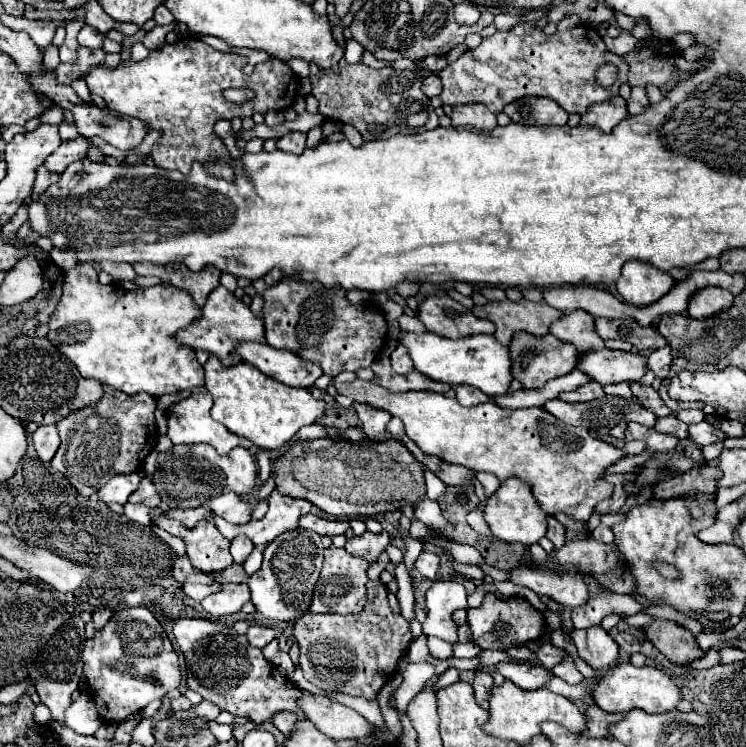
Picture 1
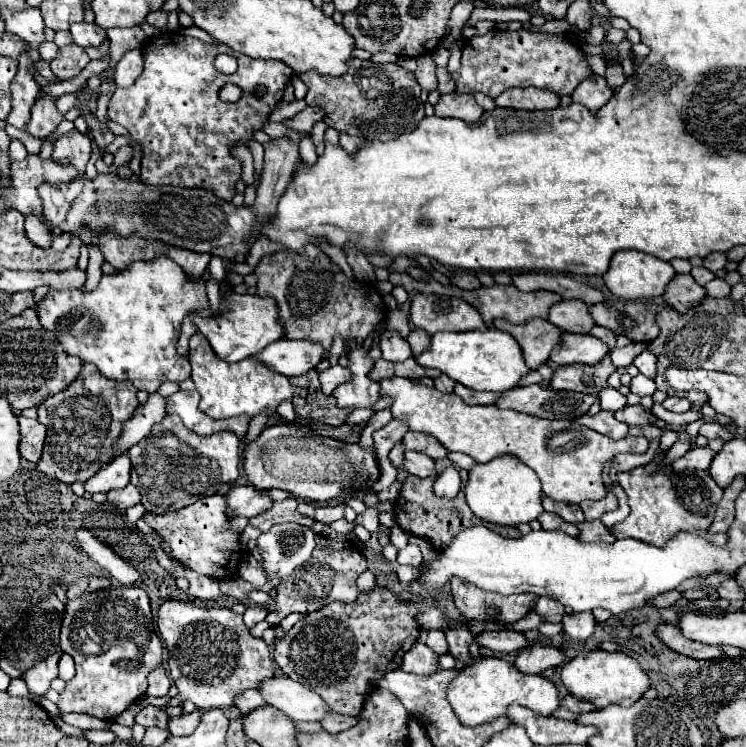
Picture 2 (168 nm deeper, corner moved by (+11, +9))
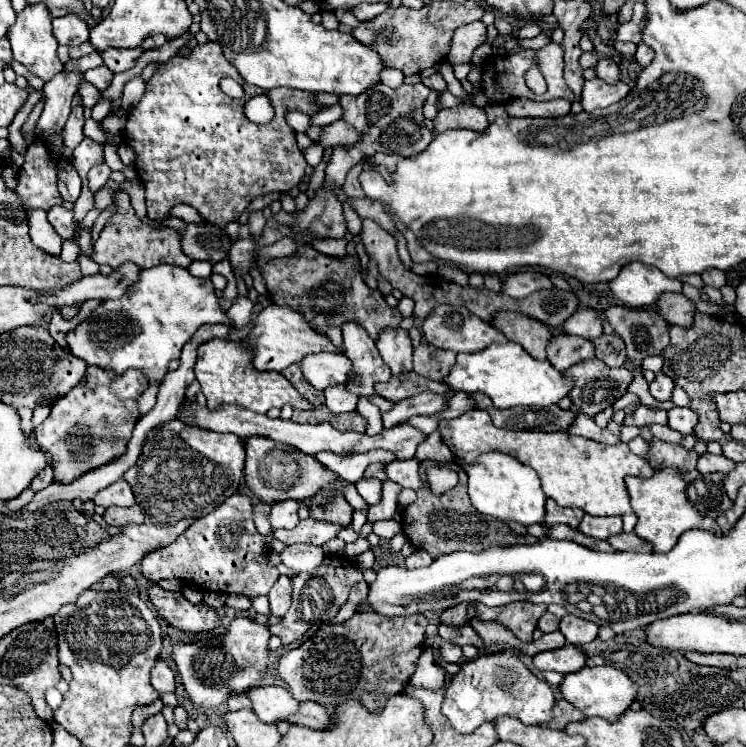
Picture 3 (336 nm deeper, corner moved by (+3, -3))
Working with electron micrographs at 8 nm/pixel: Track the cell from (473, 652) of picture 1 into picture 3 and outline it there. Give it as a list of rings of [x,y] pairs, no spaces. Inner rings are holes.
[[[426,648],[416,664],[416,672],[410,678],[412,686],[420,686],[420,688],[434,688],[440,690],[444,686],[444,670],[434,662],[432,650]]]

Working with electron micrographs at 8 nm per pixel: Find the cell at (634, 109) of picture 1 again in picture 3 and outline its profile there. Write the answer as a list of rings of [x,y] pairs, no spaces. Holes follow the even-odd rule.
[[[600,58],[596,64],[596,76],[608,84],[620,82],[620,68],[612,58]]]

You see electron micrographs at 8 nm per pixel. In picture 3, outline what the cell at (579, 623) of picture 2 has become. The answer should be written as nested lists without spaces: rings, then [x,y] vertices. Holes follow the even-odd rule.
[[[566,614],[564,618],[560,618],[560,632],[566,636],[568,644],[582,646],[586,642],[592,642],[598,636],[598,626],[584,618]]]

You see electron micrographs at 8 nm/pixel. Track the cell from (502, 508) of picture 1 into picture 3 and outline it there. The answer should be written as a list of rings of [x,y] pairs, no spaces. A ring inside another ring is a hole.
[[[488,452],[476,458],[476,464],[468,464],[468,494],[474,508],[482,514],[494,516],[502,522],[516,520],[524,526],[540,524],[544,520],[544,502],[540,480],[536,472],[524,464],[518,464],[516,458],[502,452]]]

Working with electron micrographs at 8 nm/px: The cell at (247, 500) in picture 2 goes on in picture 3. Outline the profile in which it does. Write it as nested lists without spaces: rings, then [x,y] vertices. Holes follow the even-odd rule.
[[[284,500],[276,502],[270,512],[270,524],[272,528],[296,528],[300,522],[298,518],[298,502],[296,500]]]

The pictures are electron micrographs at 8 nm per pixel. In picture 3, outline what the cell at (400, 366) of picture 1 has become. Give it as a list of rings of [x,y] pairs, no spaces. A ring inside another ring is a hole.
[[[384,328],[384,332],[380,332],[376,340],[376,346],[384,362],[390,366],[392,374],[402,374],[412,370],[412,342],[406,330]]]

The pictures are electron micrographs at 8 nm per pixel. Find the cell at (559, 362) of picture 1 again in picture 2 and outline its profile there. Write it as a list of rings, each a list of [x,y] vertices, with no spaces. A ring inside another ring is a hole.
[[[498,318],[494,322],[498,330],[504,330],[514,336],[520,344],[524,360],[530,370],[538,370],[550,360],[554,346],[560,342],[560,330],[548,320],[530,320],[526,324],[510,324],[508,320]]]

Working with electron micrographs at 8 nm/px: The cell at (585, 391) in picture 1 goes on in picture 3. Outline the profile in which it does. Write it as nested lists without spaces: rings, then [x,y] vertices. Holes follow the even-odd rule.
[[[598,358],[574,364],[566,370],[566,376],[574,380],[574,388],[570,390],[574,408],[588,416],[596,416],[604,408],[612,406],[626,394],[634,380],[628,368],[610,368]]]

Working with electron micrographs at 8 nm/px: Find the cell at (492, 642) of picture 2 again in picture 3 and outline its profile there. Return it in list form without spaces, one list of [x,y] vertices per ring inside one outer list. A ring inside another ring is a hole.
[[[440,624],[440,636],[442,636],[442,640],[458,644],[458,646],[472,644],[478,650],[484,650],[484,642],[480,640],[480,636],[472,628],[468,628],[468,624],[464,628],[450,628],[446,624]]]

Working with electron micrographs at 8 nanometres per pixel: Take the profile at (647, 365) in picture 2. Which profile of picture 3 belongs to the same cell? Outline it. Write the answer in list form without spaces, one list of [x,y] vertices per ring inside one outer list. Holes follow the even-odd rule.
[[[658,372],[656,380],[650,384],[650,394],[658,402],[666,402],[666,400],[672,398],[672,388],[674,388],[674,382],[664,372]]]

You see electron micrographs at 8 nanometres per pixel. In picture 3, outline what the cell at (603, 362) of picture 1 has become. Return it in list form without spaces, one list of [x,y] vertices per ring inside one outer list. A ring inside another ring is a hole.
[[[558,334],[558,336],[552,336],[546,356],[548,356],[548,362],[556,370],[564,372],[566,368],[570,368],[572,364],[576,364],[580,360],[594,358],[594,344],[584,338]]]

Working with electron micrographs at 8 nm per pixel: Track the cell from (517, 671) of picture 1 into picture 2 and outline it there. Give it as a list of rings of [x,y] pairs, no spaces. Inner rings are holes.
[[[538,642],[518,652],[514,666],[524,674],[542,674],[548,668],[560,666],[562,660],[564,660],[564,654],[556,646]]]

